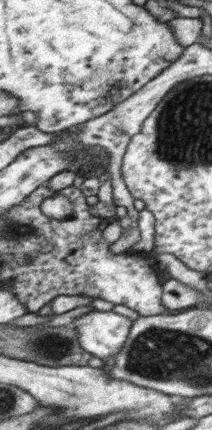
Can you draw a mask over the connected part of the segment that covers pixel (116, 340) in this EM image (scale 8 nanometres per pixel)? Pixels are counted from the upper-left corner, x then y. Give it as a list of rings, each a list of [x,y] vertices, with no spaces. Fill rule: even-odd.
[[[93,310],[76,317],[71,326],[77,330],[82,349],[106,360],[122,349],[132,323],[130,318],[114,311]]]

